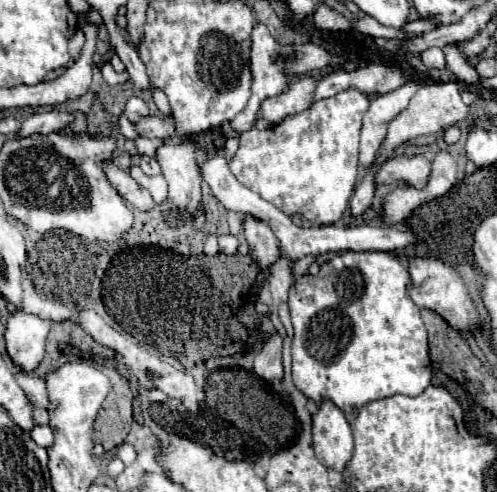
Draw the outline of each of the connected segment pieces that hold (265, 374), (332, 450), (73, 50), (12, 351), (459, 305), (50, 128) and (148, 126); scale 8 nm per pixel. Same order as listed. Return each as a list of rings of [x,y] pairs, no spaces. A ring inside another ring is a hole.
[[[273,331],[273,333],[265,339],[261,353],[255,357],[253,371],[255,371],[255,375],[259,375],[261,379],[265,379],[269,385],[271,385],[275,379],[281,379],[281,377],[283,377],[281,347],[283,347],[283,337],[281,337],[277,331]]]
[[[329,399],[319,403],[313,415],[313,445],[317,459],[325,467],[343,471],[353,455],[353,435],[345,413]]]
[[[79,29],[79,31],[69,39],[69,53],[71,53],[71,57],[73,57],[73,59],[79,59],[83,43],[85,43],[85,35],[83,35],[83,31]]]
[[[21,309],[13,311],[7,321],[5,341],[11,361],[25,373],[37,369],[45,355],[45,339],[51,329],[49,319],[25,313]]]
[[[415,257],[407,263],[407,271],[409,271],[409,279],[411,279],[409,293],[417,307],[425,307],[425,309],[439,313],[451,327],[455,327],[459,331],[473,331],[475,327],[479,327],[479,313],[467,293],[463,279],[451,265],[443,263],[441,259]]]
[[[57,109],[47,111],[47,113],[37,113],[37,115],[31,115],[29,119],[23,121],[19,135],[29,137],[33,133],[43,133],[43,135],[55,133],[55,131],[61,131],[63,127],[67,127],[71,119],[73,119],[71,113],[57,111]]]
[[[143,117],[137,123],[137,129],[141,133],[141,137],[171,137],[173,135],[173,119],[165,119],[165,117]]]

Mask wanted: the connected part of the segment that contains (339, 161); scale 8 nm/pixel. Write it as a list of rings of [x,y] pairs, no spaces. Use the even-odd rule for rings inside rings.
[[[351,87],[331,99],[313,103],[309,109],[301,111],[299,115],[291,115],[291,119],[283,119],[283,123],[277,123],[275,127],[267,127],[265,131],[253,127],[239,137],[239,149],[231,159],[231,173],[239,183],[255,191],[265,201],[273,203],[283,213],[299,213],[317,225],[333,225],[341,219],[355,189],[361,121],[367,107],[369,99]]]

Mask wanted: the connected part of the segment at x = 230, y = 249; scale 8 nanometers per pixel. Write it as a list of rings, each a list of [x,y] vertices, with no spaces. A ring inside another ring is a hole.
[[[219,235],[219,249],[225,255],[235,255],[239,247],[239,239],[235,235]]]

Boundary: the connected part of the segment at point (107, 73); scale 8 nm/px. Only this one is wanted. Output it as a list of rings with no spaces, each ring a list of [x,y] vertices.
[[[105,63],[103,67],[101,67],[101,73],[103,73],[103,79],[105,79],[105,83],[109,83],[109,85],[119,85],[119,83],[125,83],[125,81],[129,81],[129,75],[127,73],[115,73],[115,69],[109,65],[109,63]]]

